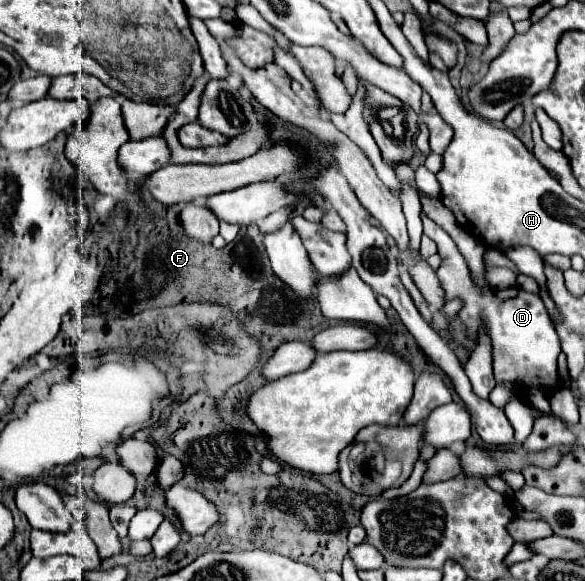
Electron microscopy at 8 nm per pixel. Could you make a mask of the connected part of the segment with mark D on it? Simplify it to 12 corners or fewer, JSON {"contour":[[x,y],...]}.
{"contour":[[425,213],[437,277],[473,333],[487,323],[497,381],[559,383],[561,343],[541,297],[475,287],[453,239]]}

